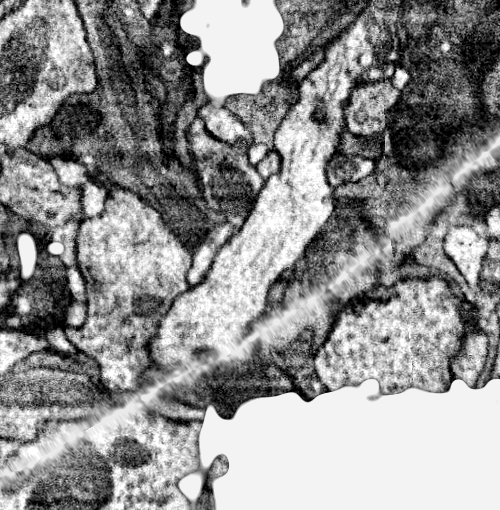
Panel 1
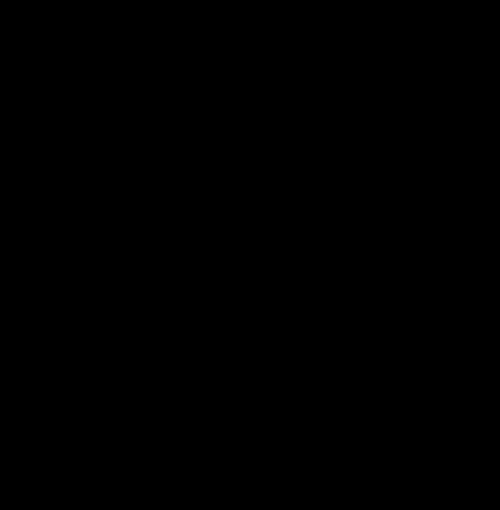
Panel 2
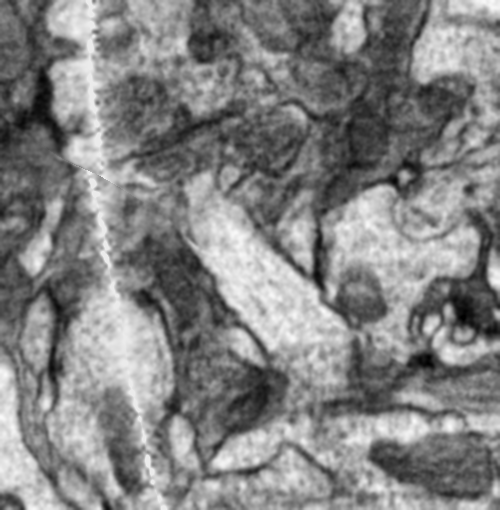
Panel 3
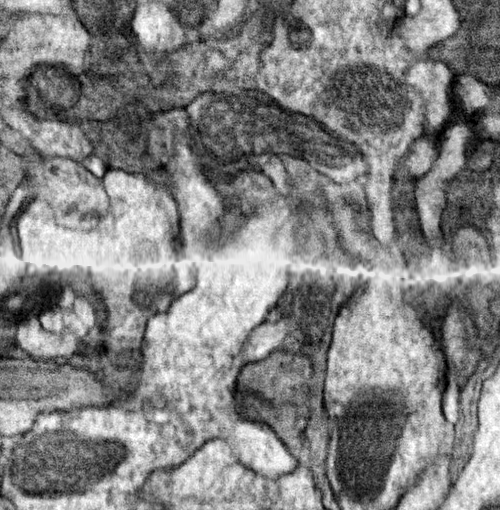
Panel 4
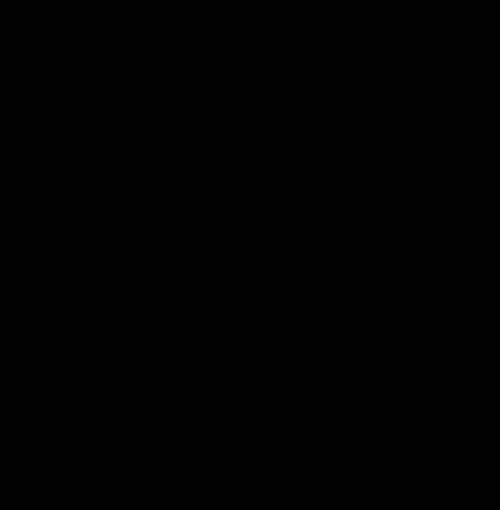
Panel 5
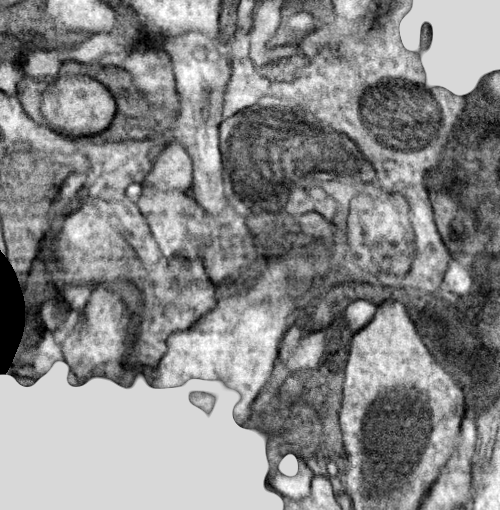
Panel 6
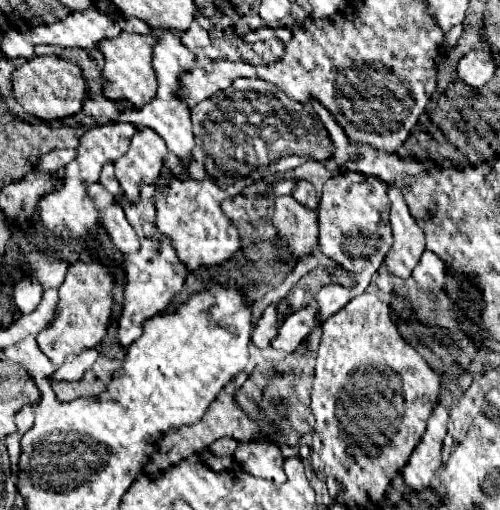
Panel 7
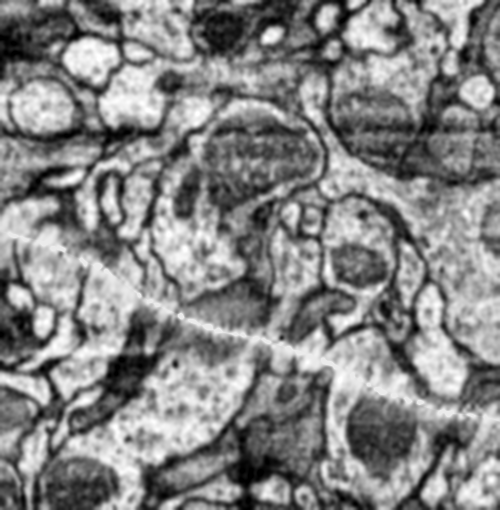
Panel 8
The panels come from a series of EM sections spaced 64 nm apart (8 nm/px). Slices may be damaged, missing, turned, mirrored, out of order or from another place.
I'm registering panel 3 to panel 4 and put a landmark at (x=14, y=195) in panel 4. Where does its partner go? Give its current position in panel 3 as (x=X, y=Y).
(x=485, y=206)

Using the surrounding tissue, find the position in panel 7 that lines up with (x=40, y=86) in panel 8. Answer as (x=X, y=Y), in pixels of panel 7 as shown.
(x=39, y=63)

